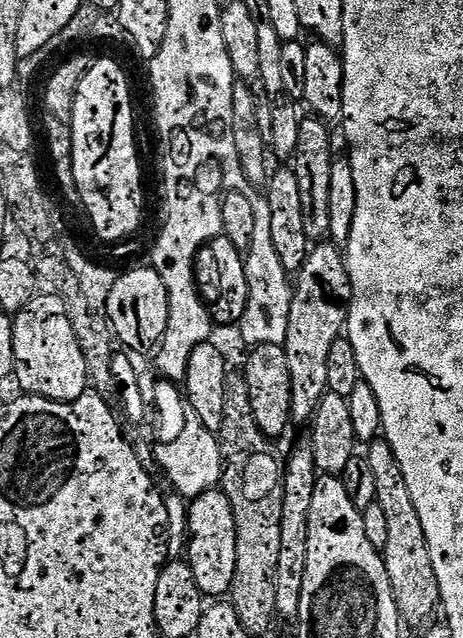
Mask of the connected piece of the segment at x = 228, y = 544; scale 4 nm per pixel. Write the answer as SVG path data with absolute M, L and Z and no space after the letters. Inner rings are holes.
M208 490L200 496L192 499L191 513L187 516L187 532L191 537L187 540L187 557L185 563L189 569L189 575L196 588L204 597L223 598L231 591L231 583L235 577L235 562L237 550L235 549L235 521L227 496L222 490Z

